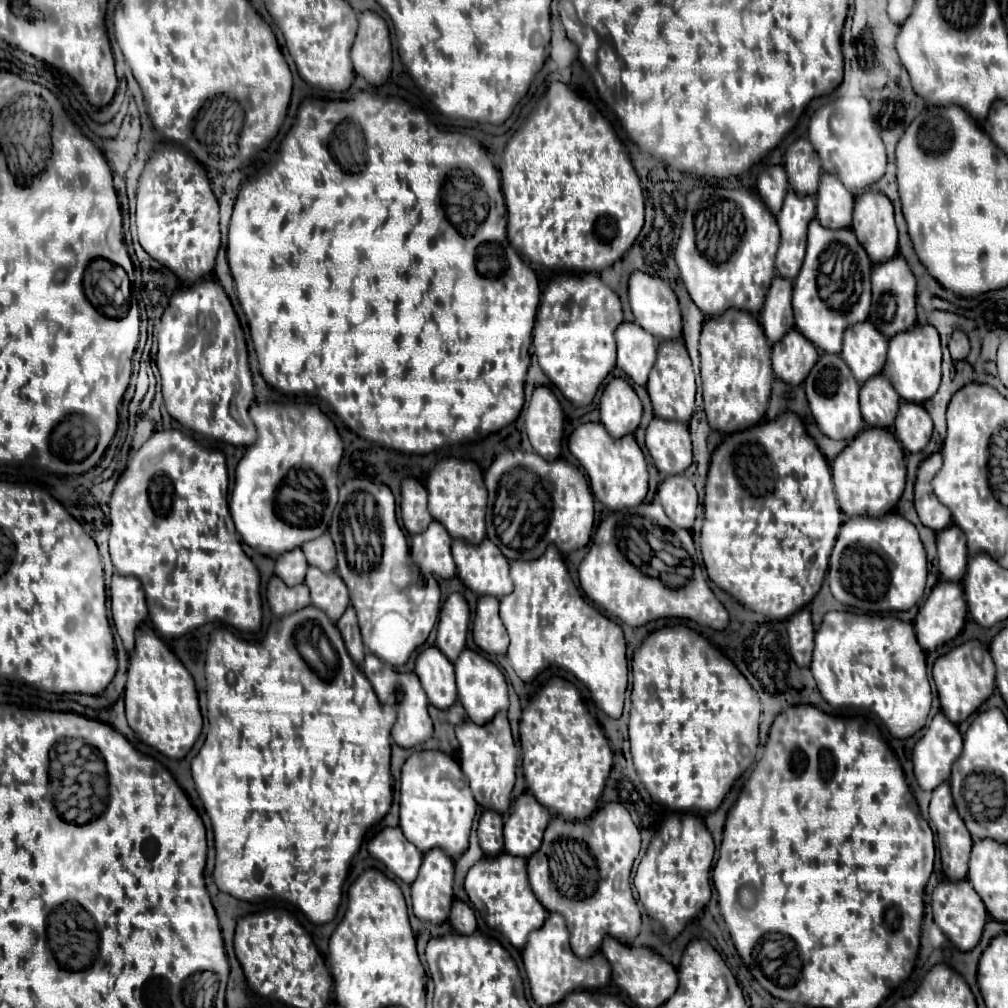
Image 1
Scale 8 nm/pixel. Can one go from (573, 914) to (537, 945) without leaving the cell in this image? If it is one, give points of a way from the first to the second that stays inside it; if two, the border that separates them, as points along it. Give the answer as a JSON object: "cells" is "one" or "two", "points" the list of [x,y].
{"cells":"two","points":[[549,913],[558,913],[564,917],[569,932],[569,945],[578,958],[590,958],[590,956],[600,952]]}

